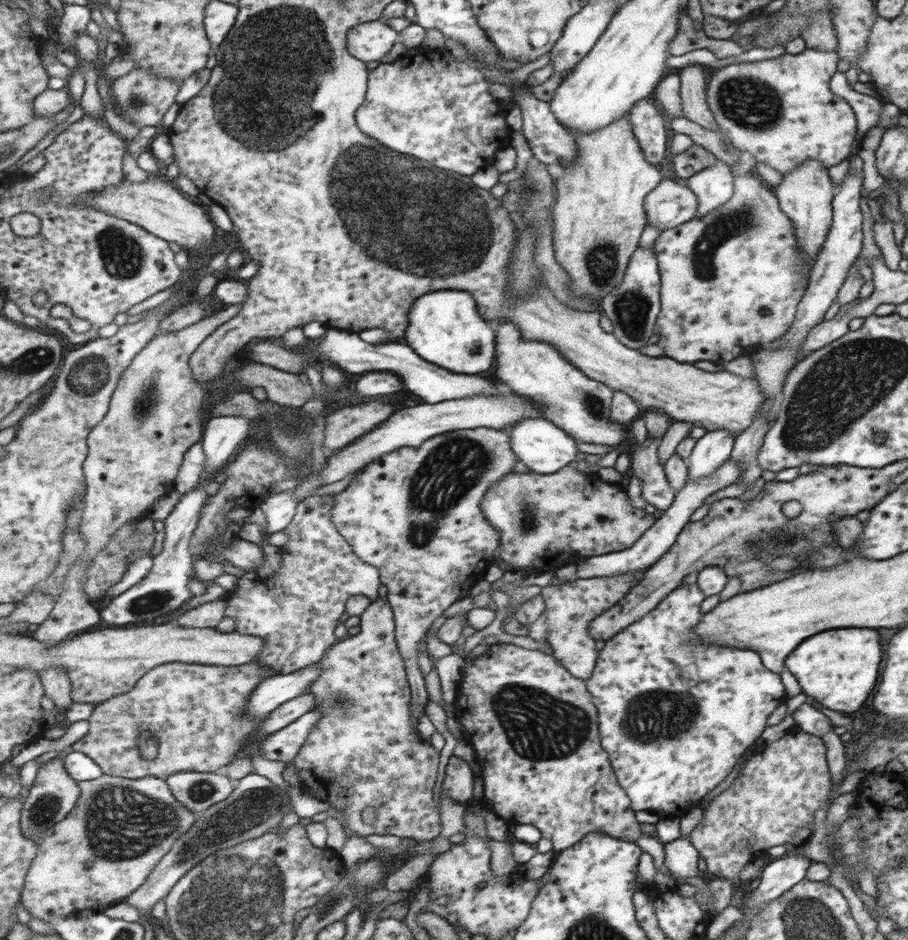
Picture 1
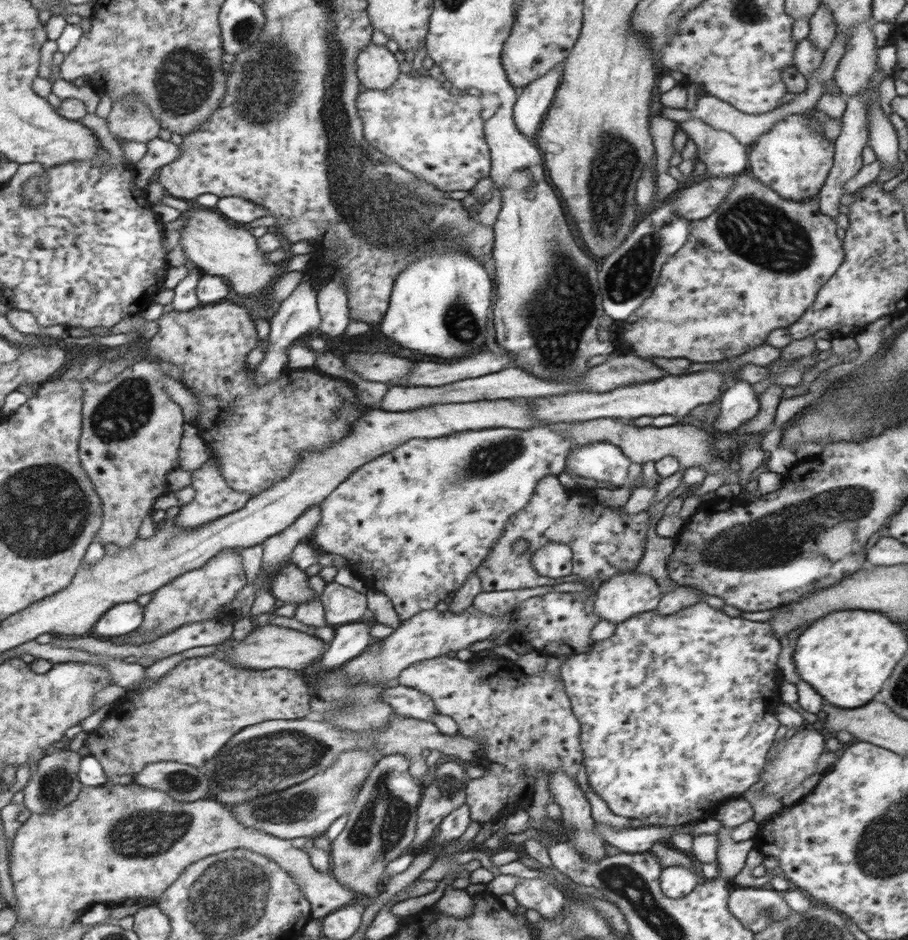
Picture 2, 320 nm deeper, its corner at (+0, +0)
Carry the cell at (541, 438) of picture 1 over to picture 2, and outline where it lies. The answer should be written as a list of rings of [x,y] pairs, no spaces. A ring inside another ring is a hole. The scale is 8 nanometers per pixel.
[[[589,442],[573,448],[574,454],[567,459],[570,470],[582,478],[592,478],[600,485],[622,487],[627,484],[628,466],[631,459],[610,442]]]

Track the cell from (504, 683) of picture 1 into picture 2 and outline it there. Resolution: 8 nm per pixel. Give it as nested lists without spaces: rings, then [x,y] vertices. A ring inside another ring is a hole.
[[[444,655],[410,665],[399,672],[398,682],[430,696],[439,714],[450,716],[457,722],[462,737],[478,739],[485,744],[478,764],[487,770],[486,774],[468,782],[466,790],[472,822],[485,823],[500,815],[518,812],[516,808],[522,805],[530,806],[535,795],[535,776],[542,770],[554,776],[562,769],[577,781],[576,774],[583,762],[580,721],[574,717],[563,681],[558,681],[545,671],[538,676],[528,676],[508,659],[497,658],[484,664],[477,659],[460,661],[457,657]]]

